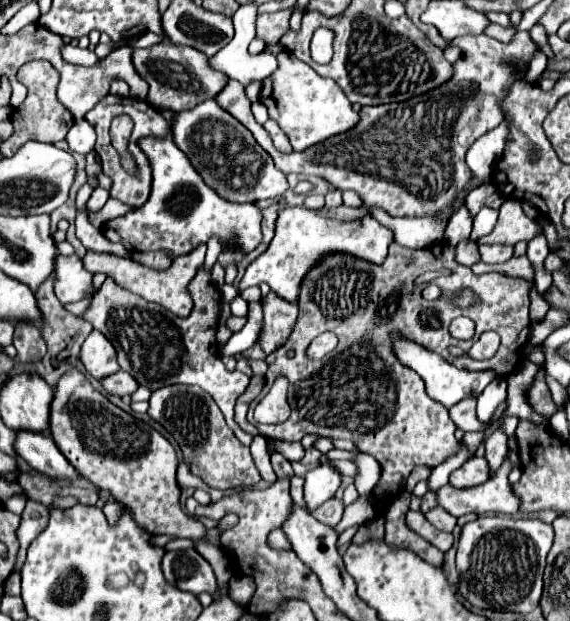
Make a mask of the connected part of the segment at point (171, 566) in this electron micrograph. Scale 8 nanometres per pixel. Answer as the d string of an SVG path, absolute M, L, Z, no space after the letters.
M195 548L165 552L163 576L171 586L177 586L179 590L189 590L191 594L211 592L215 600L219 598L215 574L209 562L199 552L195 552Z

